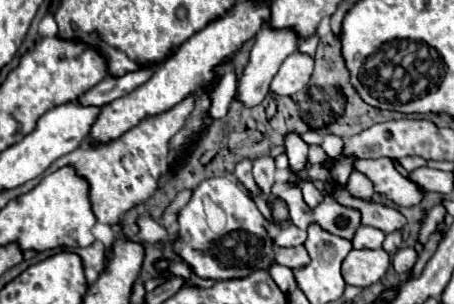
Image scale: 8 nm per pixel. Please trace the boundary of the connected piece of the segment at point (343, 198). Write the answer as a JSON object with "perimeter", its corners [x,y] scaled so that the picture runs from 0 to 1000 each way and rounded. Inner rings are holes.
{"perimeter":[[[751,615],[738,648],[733,648],[742,668],[760,674],[760,681],[778,681],[778,688],[791,688],[795,694],[795,740],[817,740],[817,747],[830,747],[839,753],[844,766],[861,766],[870,753],[888,753],[896,740],[896,720],[870,694],[870,688],[857,688],[848,674],[830,674],[830,668],[817,668],[817,661],[795,661],[795,655],[782,655],[764,635],[760,615]]]}

